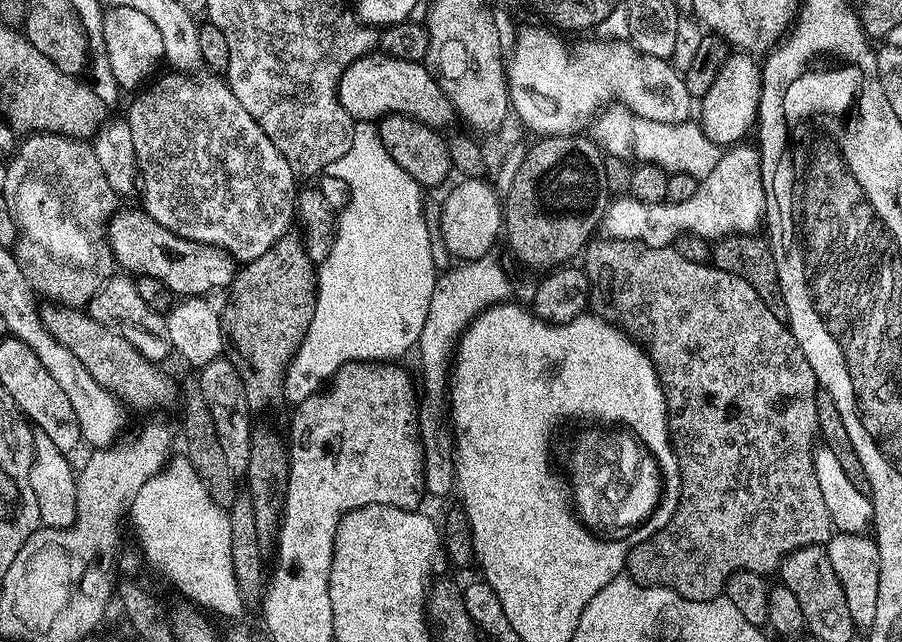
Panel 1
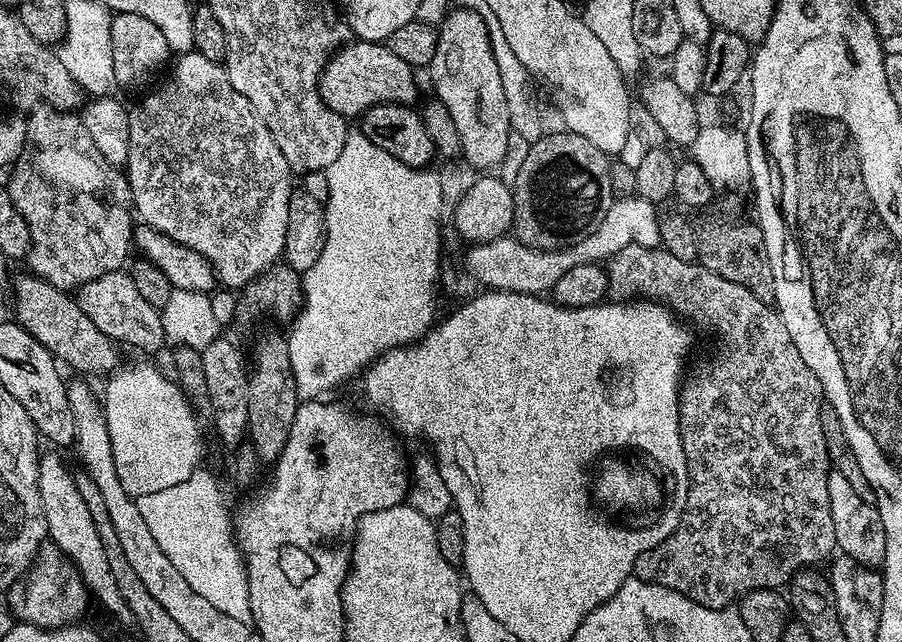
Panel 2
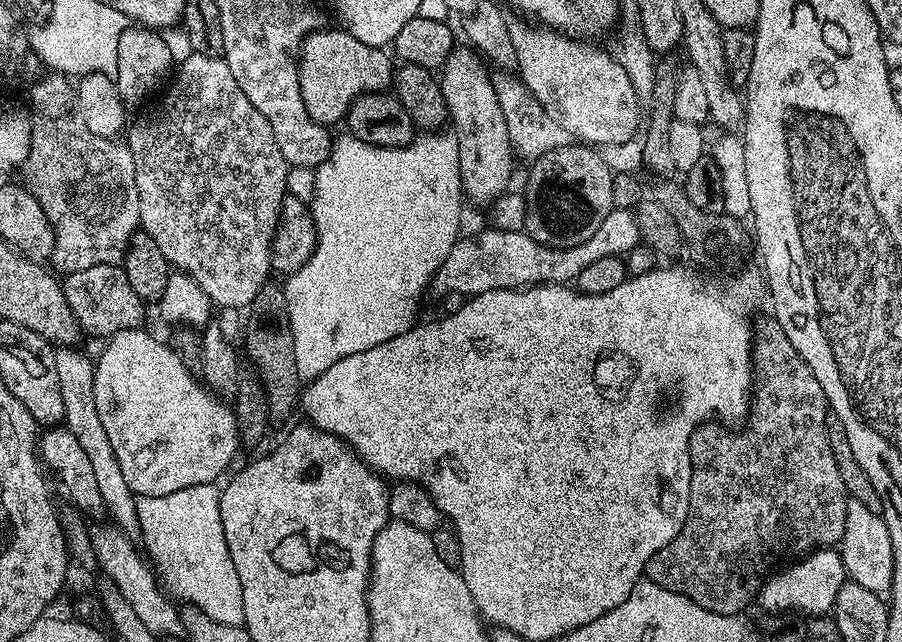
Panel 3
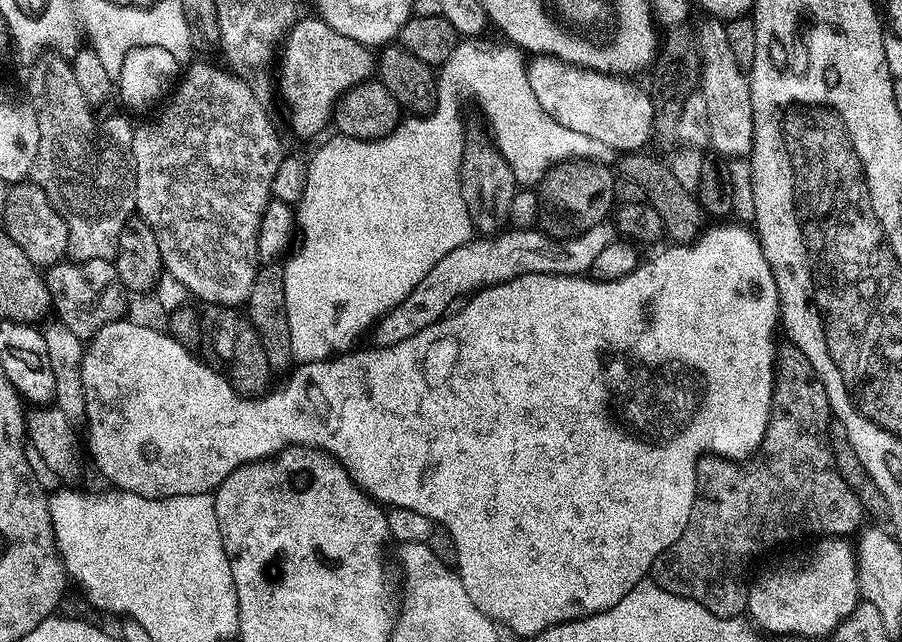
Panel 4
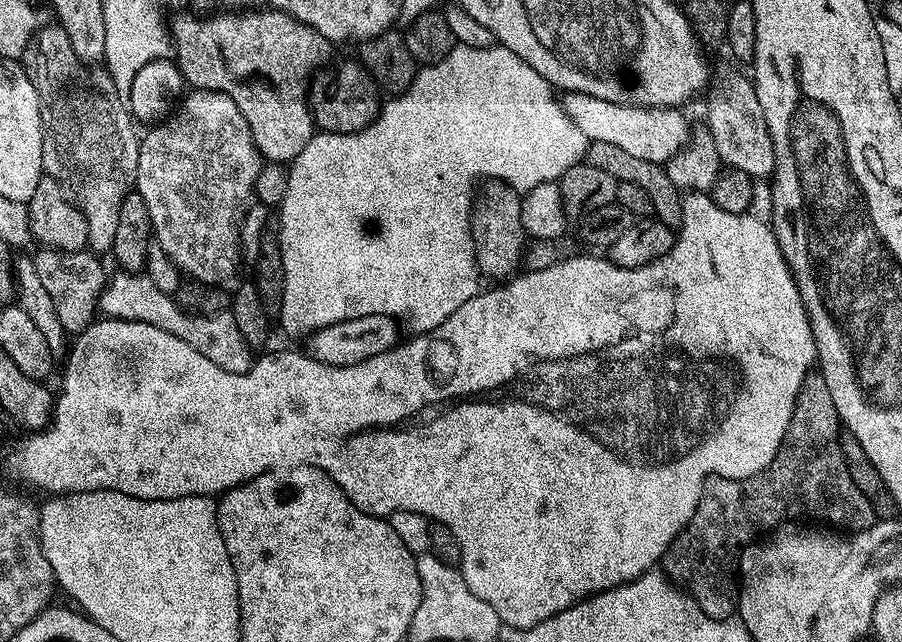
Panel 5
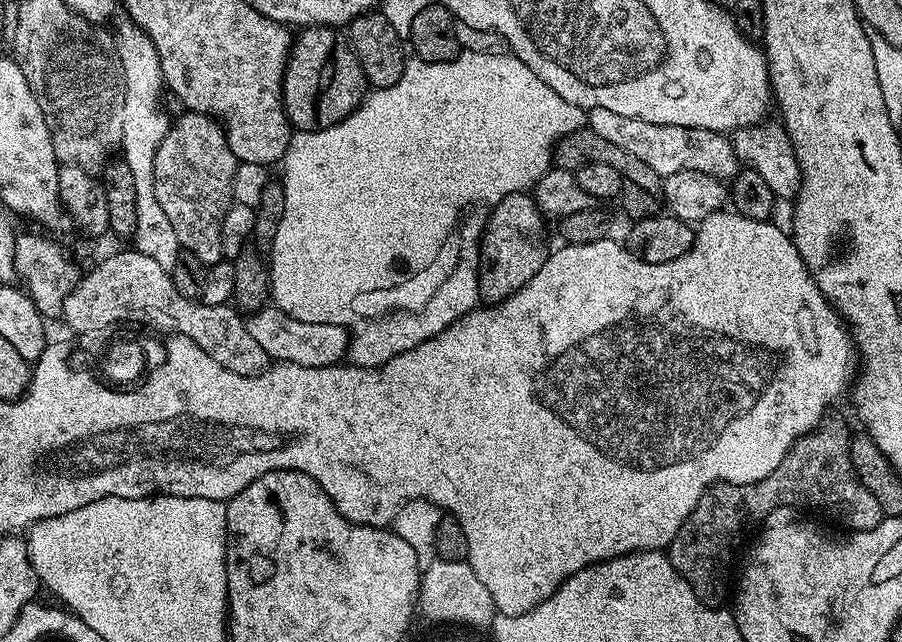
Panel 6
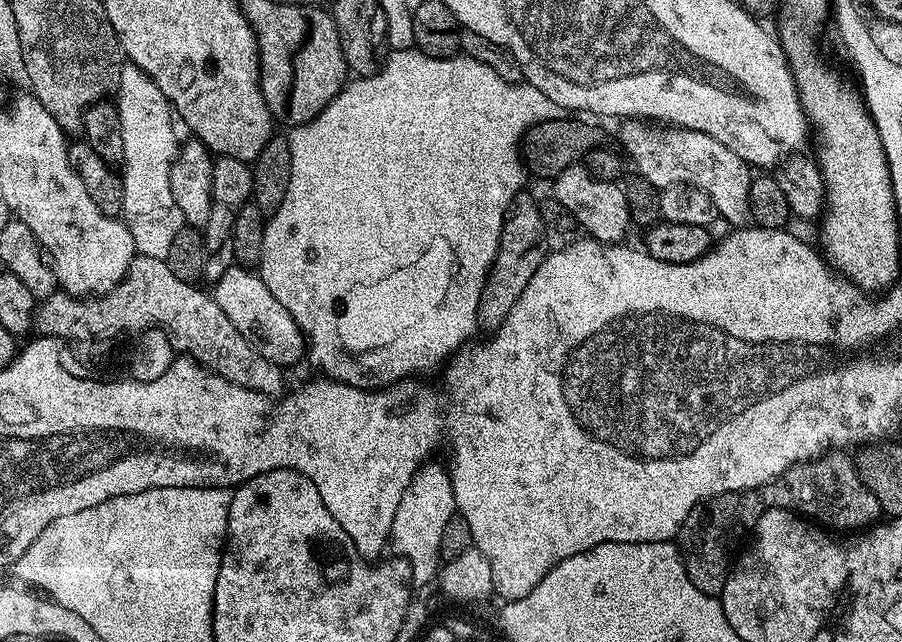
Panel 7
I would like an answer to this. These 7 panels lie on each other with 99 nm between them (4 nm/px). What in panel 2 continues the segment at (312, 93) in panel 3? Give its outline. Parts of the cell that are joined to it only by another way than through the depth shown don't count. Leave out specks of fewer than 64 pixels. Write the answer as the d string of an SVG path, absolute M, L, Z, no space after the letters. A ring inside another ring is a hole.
M356 40L349 42L332 55L328 65L324 68L324 73L320 75L320 97L322 102L330 110L334 110L345 118L359 118L366 110L370 110L379 104L406 104L411 105L412 99L416 96L416 76L417 73L398 54L394 54L388 48L387 43L375 40Z

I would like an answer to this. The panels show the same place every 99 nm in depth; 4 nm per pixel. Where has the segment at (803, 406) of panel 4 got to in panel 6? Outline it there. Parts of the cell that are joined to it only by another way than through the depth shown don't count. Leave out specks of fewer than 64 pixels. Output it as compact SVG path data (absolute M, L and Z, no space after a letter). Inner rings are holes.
M829 415L827 418L821 420L818 427L796 440L792 449L786 454L786 458L782 458L782 462L778 462L776 469L766 478L762 478L758 482L750 482L749 484L722 484L717 482L713 484L711 488L707 488L707 490L704 491L702 498L698 498L698 506L694 506L694 510L688 515L686 522L682 522L678 534L674 534L671 544L669 544L666 549L666 555L670 558L670 562L674 566L676 573L682 578L686 578L686 582L690 582L694 594L703 604L720 606L729 599L730 580L728 584L728 571L732 568L732 555L735 554L736 547L738 547L744 539L746 539L745 541L749 539L748 532L755 533L757 529L759 529L760 525L764 523L764 519L770 514L770 510L774 510L775 508L794 508L797 510L813 508L818 515L825 516L826 519L833 520L836 524L841 524L844 530L847 530L849 533L861 532L862 530L874 530L874 526L878 526L878 522L884 520L885 514L882 510L882 506L878 506L878 502L874 499L874 494L870 494L870 490L866 490L866 486L862 486L862 482L856 477L856 471L850 462L850 442L852 441L850 431L848 432L847 426L844 425L838 417L831 416L832 415Z

